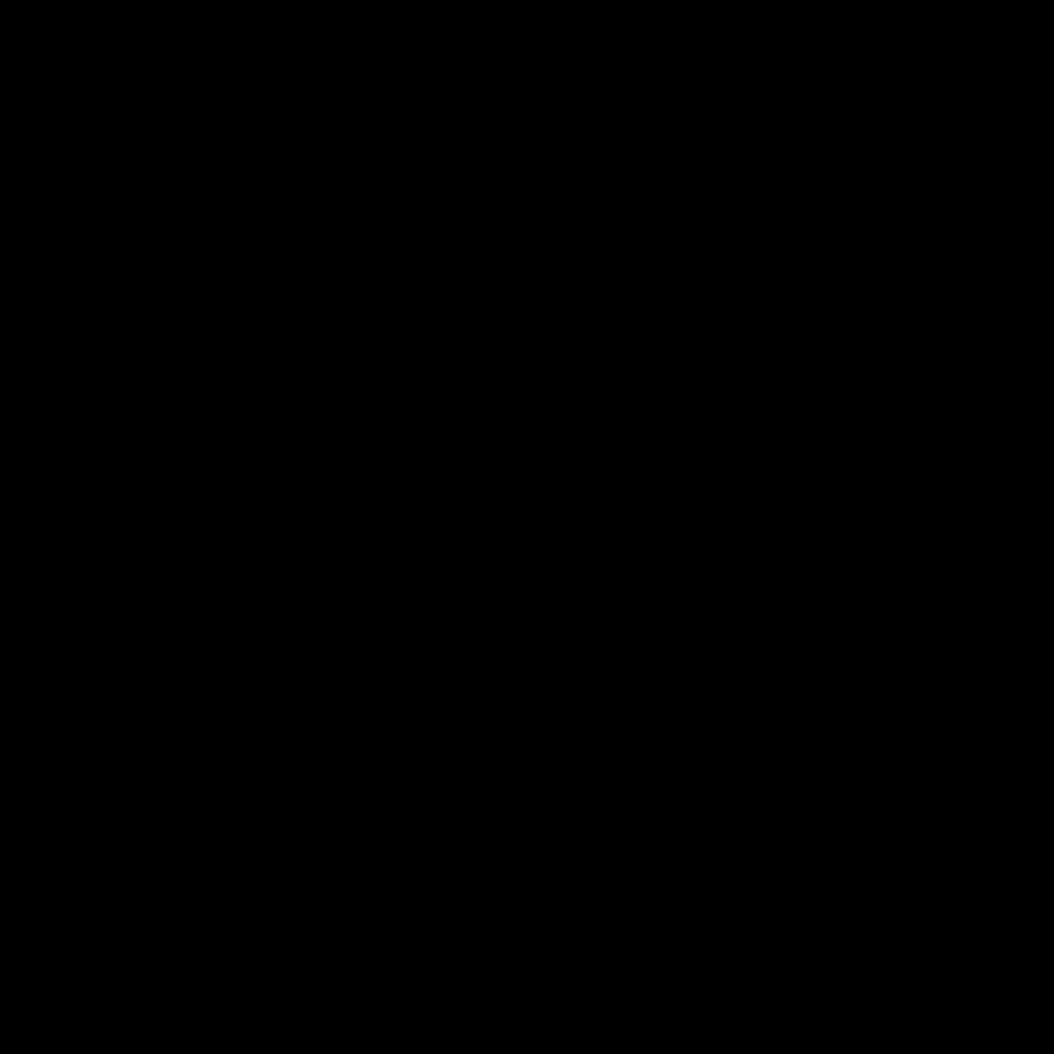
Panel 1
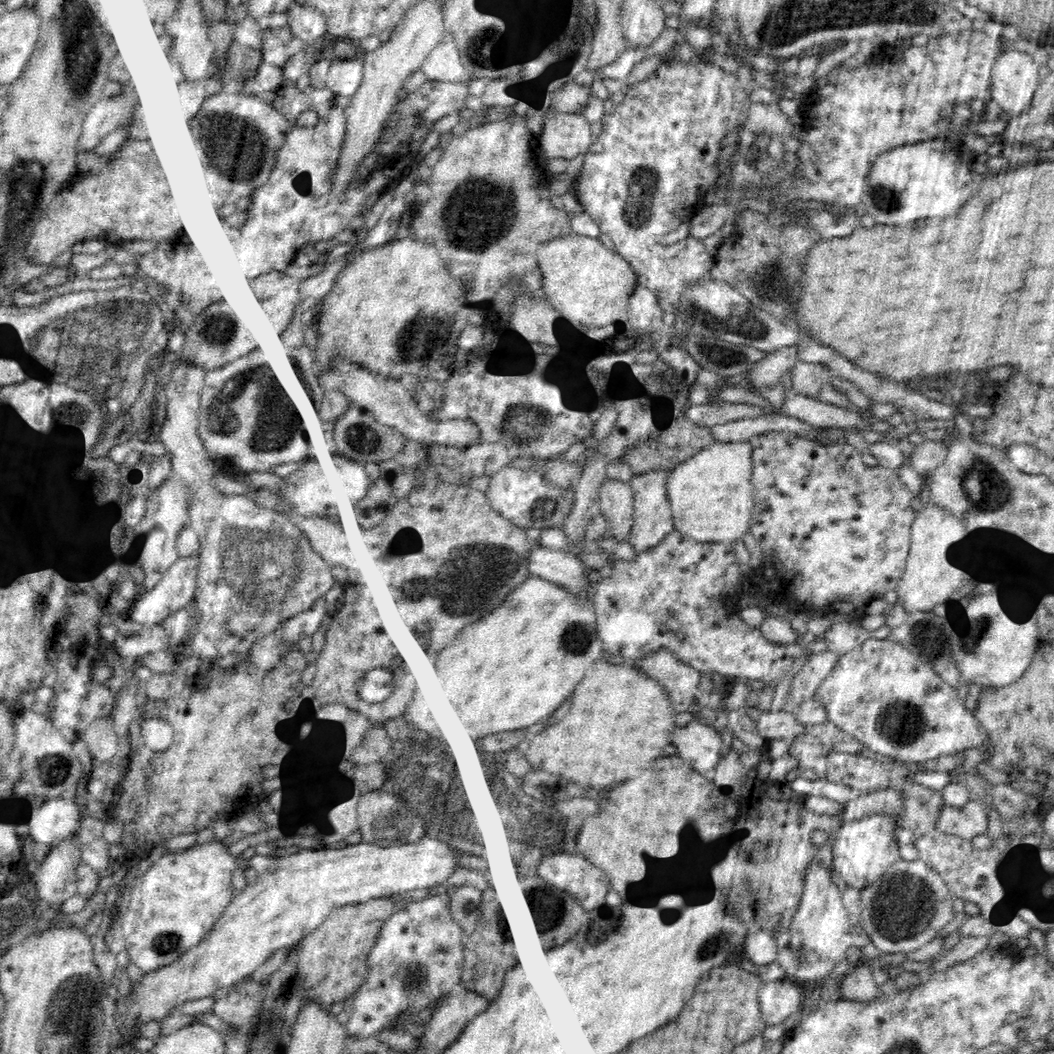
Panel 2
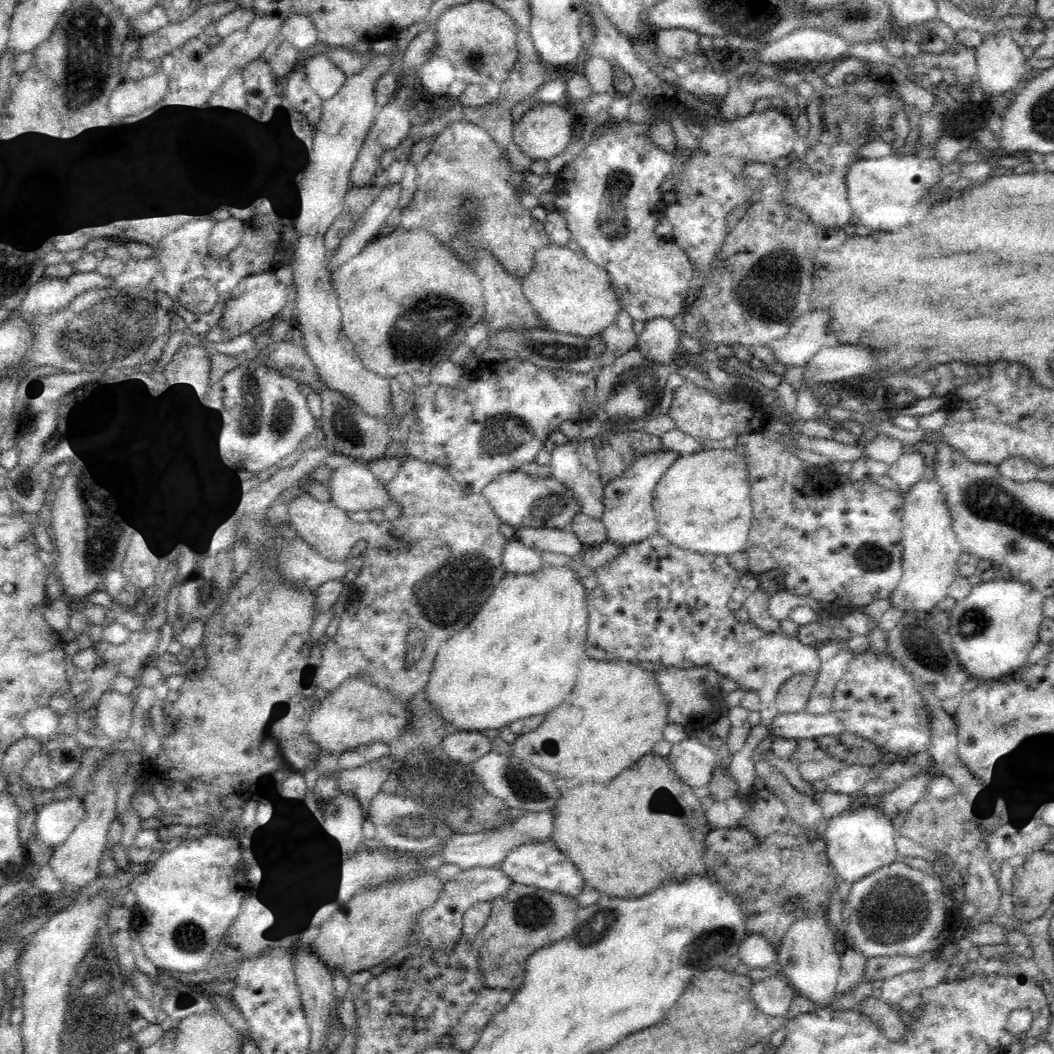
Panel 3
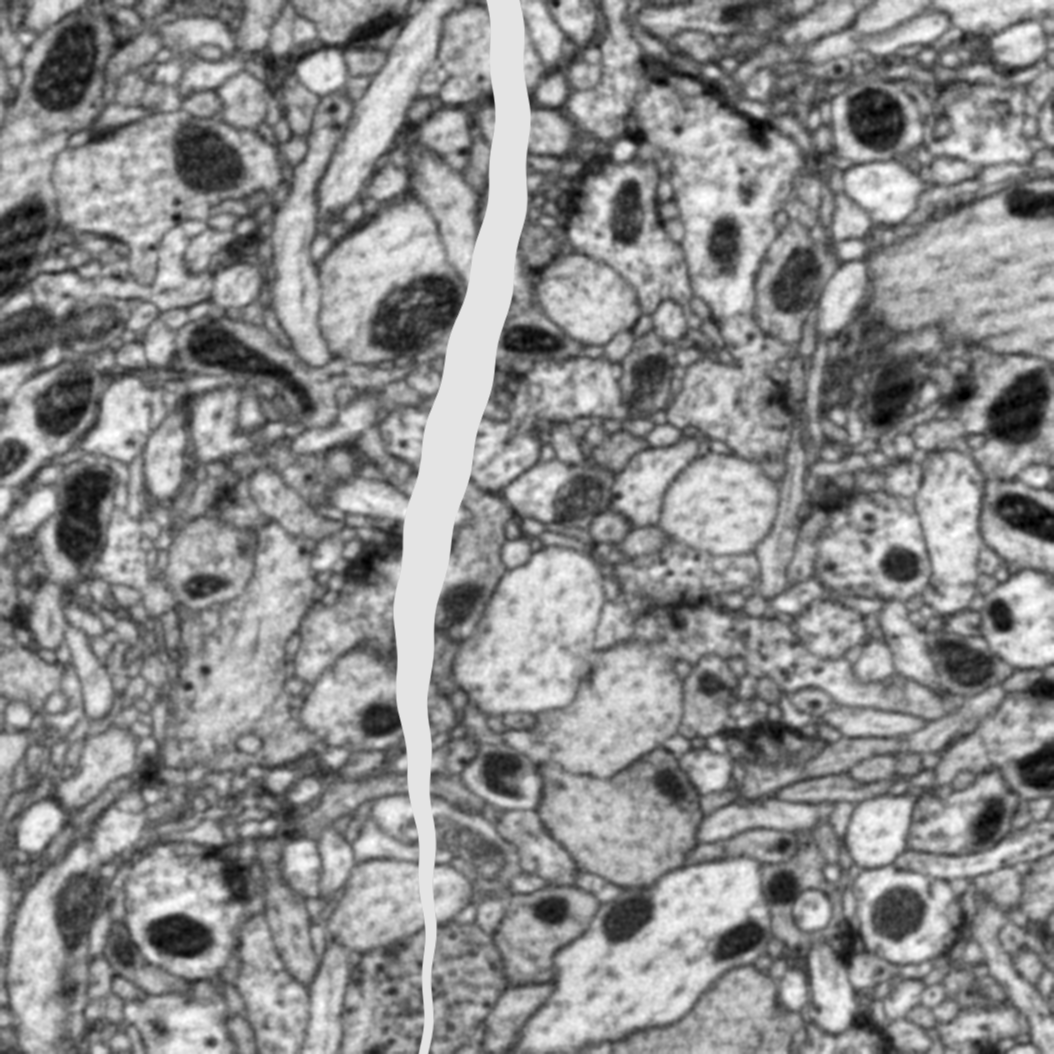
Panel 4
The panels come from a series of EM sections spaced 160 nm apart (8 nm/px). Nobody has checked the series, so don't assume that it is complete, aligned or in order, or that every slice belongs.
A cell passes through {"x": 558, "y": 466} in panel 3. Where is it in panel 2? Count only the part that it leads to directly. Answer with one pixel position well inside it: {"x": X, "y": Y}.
{"x": 617, "y": 503}

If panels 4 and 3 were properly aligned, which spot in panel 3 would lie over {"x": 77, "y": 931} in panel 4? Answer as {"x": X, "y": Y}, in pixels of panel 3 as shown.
{"x": 100, "y": 933}

